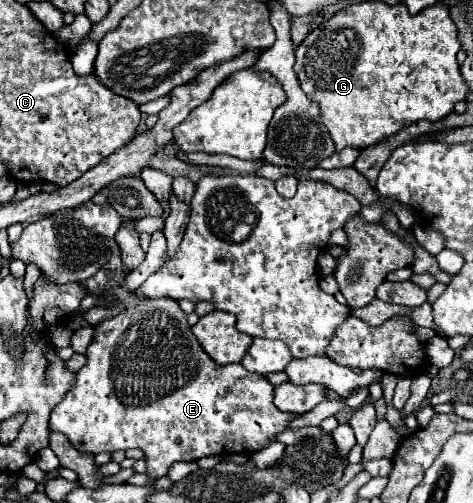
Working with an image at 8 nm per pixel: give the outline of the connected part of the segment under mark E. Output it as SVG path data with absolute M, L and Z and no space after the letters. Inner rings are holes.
M113 248L113 256L111 260L95 274L91 276L89 280L85 280L83 284L89 288L89 294L105 294L107 296L107 302L103 302L103 306L111 306L111 304L125 304L125 312L121 312L119 316L111 318L111 320L103 320L97 328L95 328L95 340L89 344L87 348L87 364L77 372L77 380L75 380L75 386L67 392L65 400L61 404L57 404L51 412L51 420L49 420L49 428L53 432L61 432L69 438L69 442L81 450L81 452L89 452L89 454L99 454L99 452L113 452L113 450L127 450L127 448L141 448L145 452L145 460L147 460L147 474L155 476L155 478L161 478L167 474L169 466L173 462L179 462L179 460L199 460L199 458L205 458L205 456L221 456L221 454L227 454L227 452L243 452L243 454L253 454L261 448L267 448L269 442L275 442L277 434L281 434L283 430L287 430L291 426L291 422L299 416L299 414L287 414L287 412L281 412L273 406L273 386L269 384L269 380L265 376L259 376L259 374L253 374L253 372L247 372L241 364L227 364L227 366L219 366L215 360L211 360L201 344L197 342L197 338L193 336L191 332L191 326L187 324L187 314L183 314L183 310L177 306L175 300L171 298L159 298L159 300L137 300L133 292L127 292L121 288L121 282L125 278L125 272L127 268L123 266L121 262L121 254L119 254L119 248ZM107 270L113 272L113 276L109 278L107 276Z

